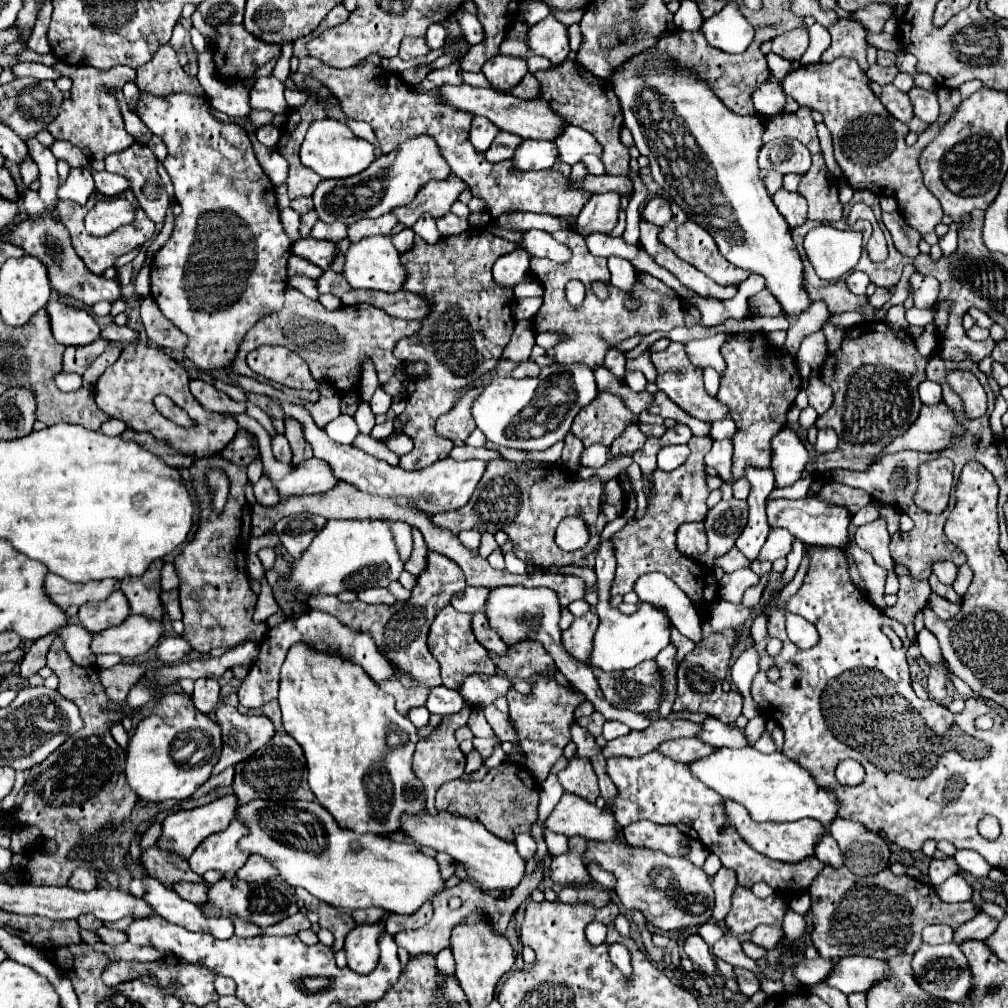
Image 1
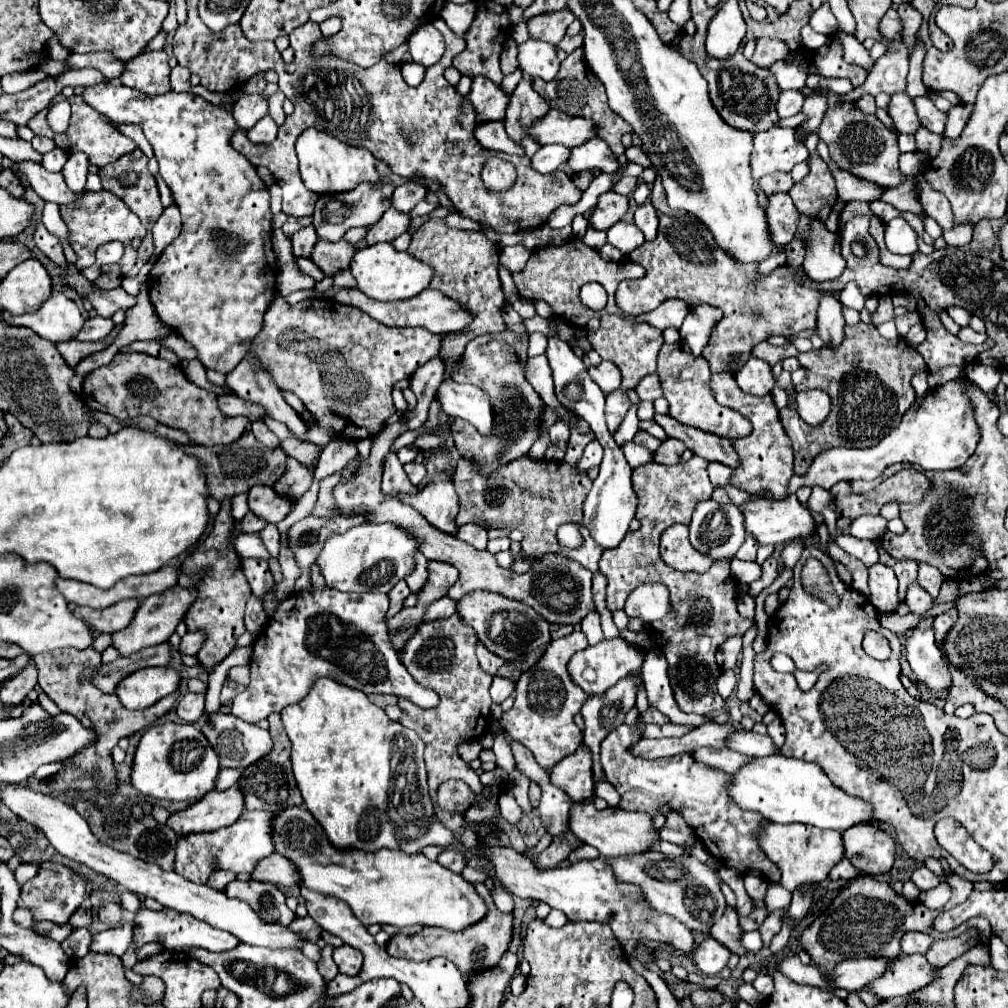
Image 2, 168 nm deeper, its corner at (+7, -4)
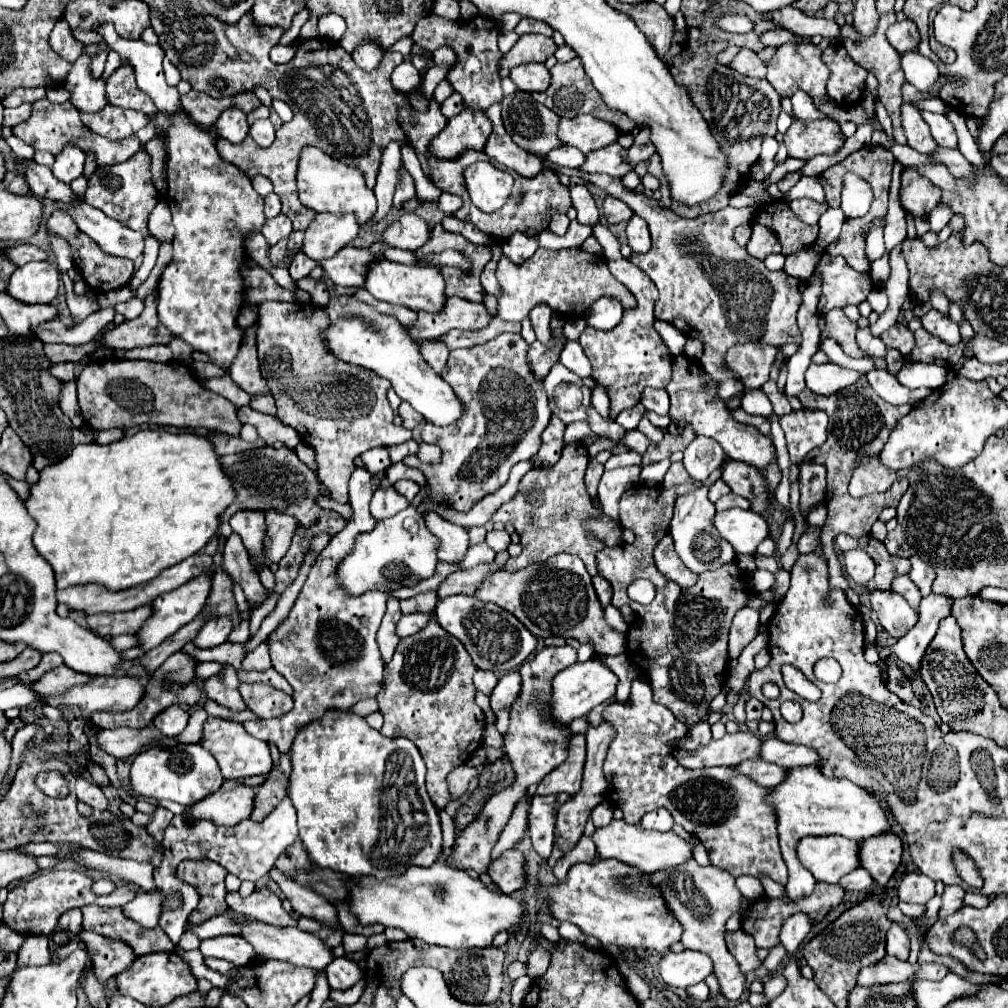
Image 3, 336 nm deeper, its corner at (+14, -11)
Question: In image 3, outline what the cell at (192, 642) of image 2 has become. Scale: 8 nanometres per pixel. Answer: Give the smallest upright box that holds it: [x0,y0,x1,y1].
[194,616,234,648]

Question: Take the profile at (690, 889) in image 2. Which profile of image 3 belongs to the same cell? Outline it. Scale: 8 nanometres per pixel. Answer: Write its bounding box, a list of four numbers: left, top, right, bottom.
[650,860,746,1002]

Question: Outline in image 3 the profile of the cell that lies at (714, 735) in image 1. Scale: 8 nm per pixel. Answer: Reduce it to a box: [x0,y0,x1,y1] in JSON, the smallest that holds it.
[762,738,820,768]

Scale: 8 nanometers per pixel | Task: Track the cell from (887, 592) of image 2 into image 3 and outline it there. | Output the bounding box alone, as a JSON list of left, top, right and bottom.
[870,590,918,640]

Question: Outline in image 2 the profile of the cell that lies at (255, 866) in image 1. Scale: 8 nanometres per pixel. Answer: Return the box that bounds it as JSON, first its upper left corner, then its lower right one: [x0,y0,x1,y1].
[251,853,297,887]

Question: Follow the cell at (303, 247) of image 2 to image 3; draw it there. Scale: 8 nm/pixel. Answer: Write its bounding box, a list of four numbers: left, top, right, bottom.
[290,254,314,282]

